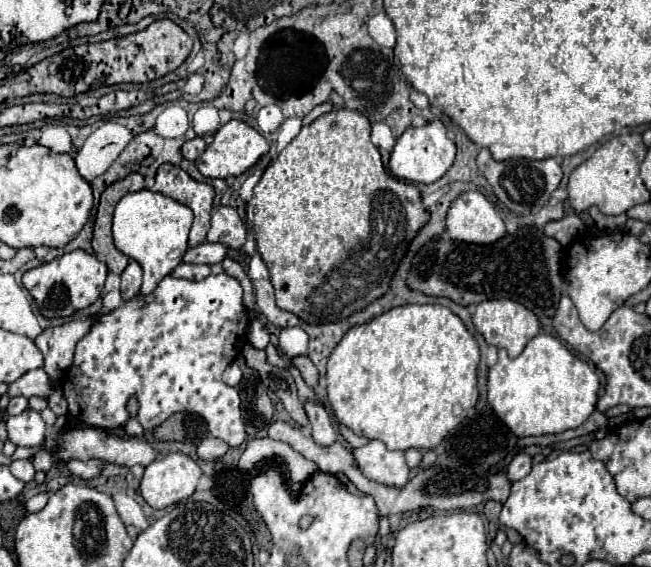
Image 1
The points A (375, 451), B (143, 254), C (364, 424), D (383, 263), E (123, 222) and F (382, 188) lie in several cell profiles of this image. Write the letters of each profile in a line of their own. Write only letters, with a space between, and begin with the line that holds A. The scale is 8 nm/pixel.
A
B E
C
D F

